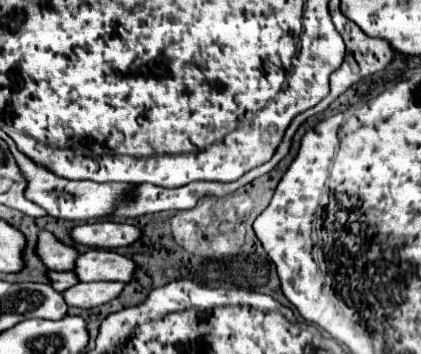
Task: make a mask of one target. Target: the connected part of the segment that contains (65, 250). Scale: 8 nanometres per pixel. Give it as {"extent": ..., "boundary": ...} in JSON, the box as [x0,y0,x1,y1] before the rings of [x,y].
{"extent":[36,231,78,271],"boundary":[[[40,231],[36,241],[36,255],[52,271],[70,271],[78,251],[60,243],[52,233]]]}

